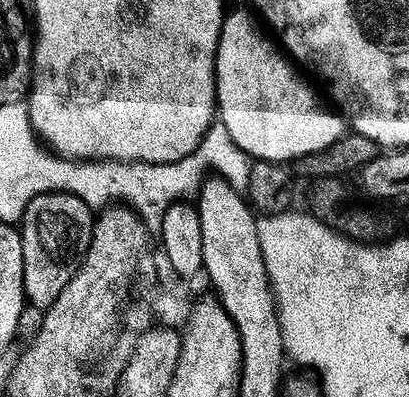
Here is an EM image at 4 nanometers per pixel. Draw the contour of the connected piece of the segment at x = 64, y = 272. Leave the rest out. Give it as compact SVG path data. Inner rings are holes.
M44 193L43 195L35 195L35 199L31 199L31 203L27 203L25 213L19 222L19 232L23 247L25 300L32 308L34 305L38 311L49 309L51 303L55 303L55 299L59 299L63 287L67 287L67 283L71 283L77 266L81 264L81 259L91 243L94 220L94 210L89 209L87 203L83 203L83 199L79 199L75 195Z

